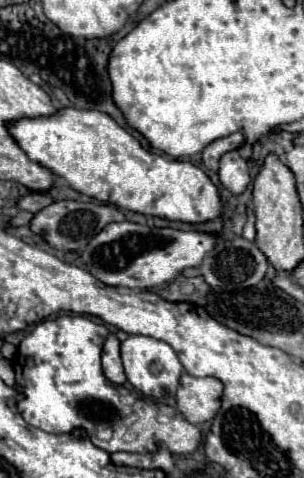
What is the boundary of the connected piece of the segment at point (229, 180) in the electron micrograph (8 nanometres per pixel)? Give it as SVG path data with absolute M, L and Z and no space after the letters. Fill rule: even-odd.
M236 150L226 152L220 158L218 176L220 176L222 186L226 190L230 190L232 194L242 194L246 190L246 186L250 184L250 168Z

